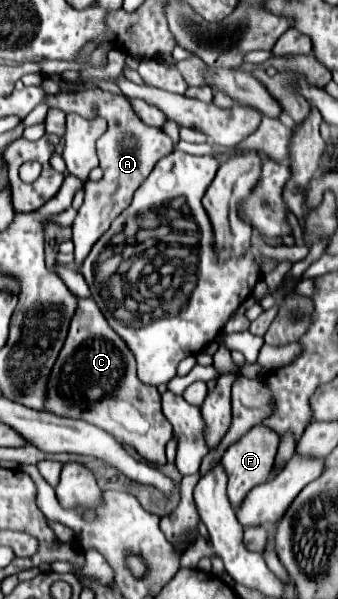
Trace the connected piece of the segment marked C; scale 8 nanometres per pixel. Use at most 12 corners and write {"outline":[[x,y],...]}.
{"outline":[[80,300],[46,412],[166,464],[160,392],[94,300]]}

